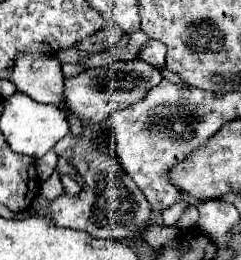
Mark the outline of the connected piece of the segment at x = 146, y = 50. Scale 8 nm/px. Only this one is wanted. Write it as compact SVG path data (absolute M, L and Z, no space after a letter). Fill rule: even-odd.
M148 40L140 50L140 58L146 60L148 64L156 66L156 68L162 68L164 66L164 58L166 58L166 48L158 40Z

